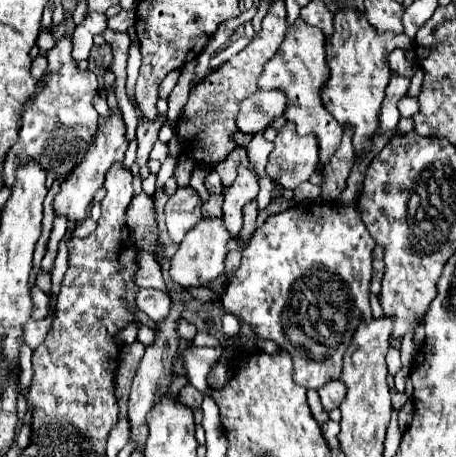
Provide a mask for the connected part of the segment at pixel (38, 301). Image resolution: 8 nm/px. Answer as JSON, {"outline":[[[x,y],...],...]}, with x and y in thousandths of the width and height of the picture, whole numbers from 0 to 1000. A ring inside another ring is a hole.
{"outline":[[[72,628],[72,698],[99,698],[107,685],[107,646],[94,641],[86,628]]]}

